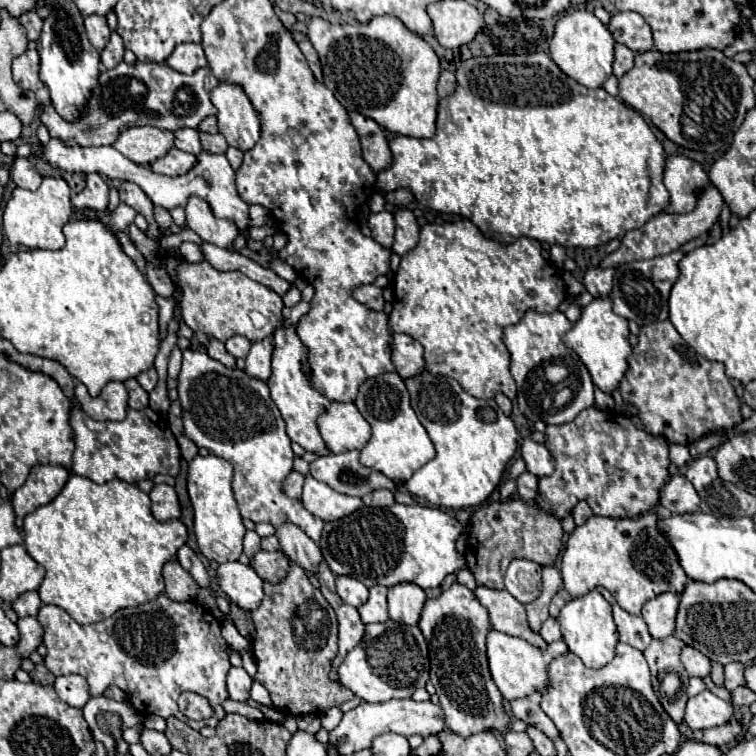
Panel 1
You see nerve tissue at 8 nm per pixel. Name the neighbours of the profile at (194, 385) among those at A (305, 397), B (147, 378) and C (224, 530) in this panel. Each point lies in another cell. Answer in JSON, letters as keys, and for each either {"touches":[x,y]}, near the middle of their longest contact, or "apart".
{"A":{"touches":[279,411]},"B":"apart","C":{"touches":[231,482]}}

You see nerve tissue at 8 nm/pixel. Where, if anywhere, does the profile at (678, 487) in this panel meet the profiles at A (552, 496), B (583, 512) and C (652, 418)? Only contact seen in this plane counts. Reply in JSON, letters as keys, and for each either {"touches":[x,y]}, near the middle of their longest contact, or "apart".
{"A":{"touches":[661,489]},"B":"apart","C":"apart"}

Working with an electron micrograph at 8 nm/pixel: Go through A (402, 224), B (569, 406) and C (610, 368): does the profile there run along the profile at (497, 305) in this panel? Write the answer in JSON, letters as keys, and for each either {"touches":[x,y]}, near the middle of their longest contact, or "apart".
{"A":{"touches":[415,245]},"B":{"touches":[507,349]},"C":"apart"}

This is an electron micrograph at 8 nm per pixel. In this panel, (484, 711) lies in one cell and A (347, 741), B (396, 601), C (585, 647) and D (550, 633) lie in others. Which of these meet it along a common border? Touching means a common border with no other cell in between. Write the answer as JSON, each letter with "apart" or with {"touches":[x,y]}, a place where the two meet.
{"A":{"touches":[444,715]},"B":{"touches":[421,611]},"C":"apart","D":"apart"}

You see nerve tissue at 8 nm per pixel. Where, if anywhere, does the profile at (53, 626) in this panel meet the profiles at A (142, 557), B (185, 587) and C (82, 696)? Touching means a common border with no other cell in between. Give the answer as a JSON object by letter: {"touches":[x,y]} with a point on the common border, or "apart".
{"A":{"touches":[104,618]},"B":{"touches":[176,600]},"C":{"touches":[81,676]}}

